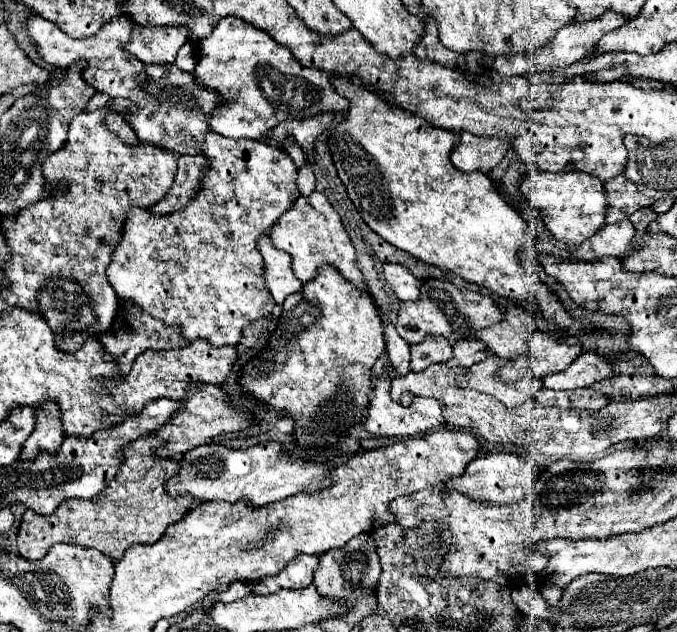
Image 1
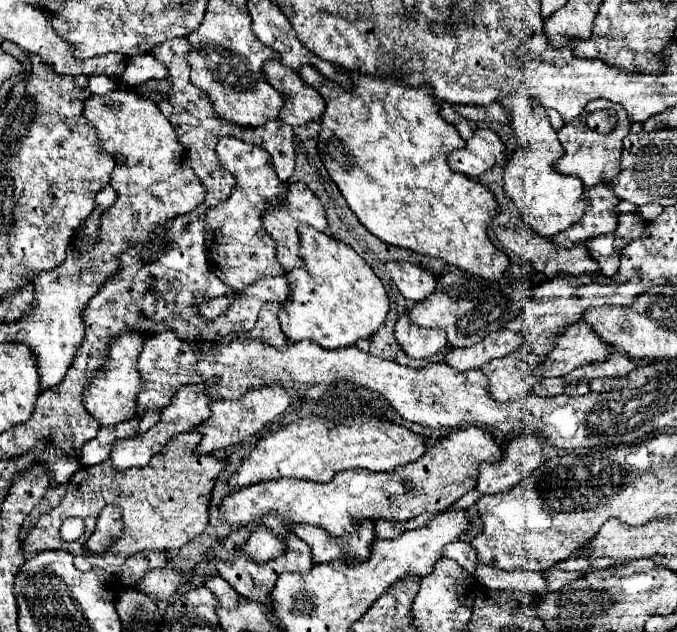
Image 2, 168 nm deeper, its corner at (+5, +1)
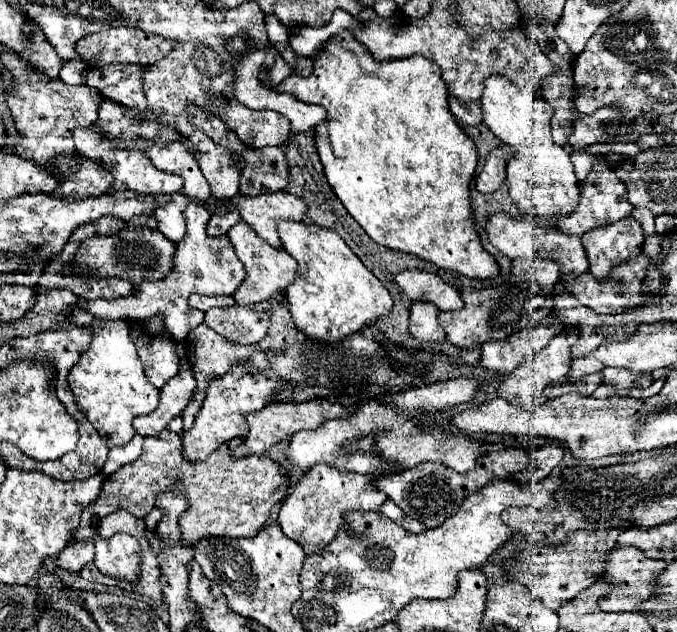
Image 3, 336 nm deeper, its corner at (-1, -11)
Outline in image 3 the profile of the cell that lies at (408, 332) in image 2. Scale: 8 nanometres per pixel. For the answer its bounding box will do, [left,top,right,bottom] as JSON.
[409,302,445,342]

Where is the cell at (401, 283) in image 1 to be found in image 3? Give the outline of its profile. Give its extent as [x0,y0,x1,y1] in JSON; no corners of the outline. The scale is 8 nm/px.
[395,270,463,310]

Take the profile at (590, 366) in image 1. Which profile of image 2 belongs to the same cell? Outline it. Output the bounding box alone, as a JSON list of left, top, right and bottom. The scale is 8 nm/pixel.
[565,353,636,382]

